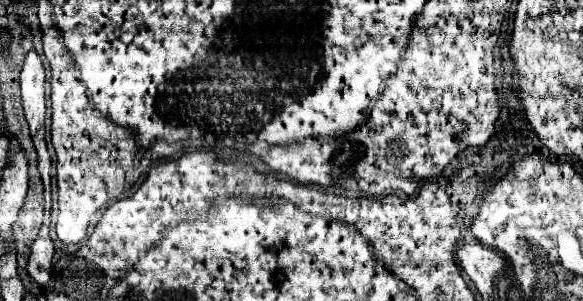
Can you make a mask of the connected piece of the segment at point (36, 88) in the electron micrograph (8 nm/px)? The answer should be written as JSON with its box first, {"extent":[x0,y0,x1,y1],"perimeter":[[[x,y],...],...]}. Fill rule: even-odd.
{"extent":[20,50,52,216],"perimeter":[[[30,50],[26,60],[24,60],[24,68],[20,72],[20,88],[22,88],[22,106],[24,106],[24,114],[26,120],[30,124],[30,136],[32,142],[38,150],[38,170],[44,182],[44,200],[46,200],[46,214],[50,216],[50,192],[52,192],[52,184],[50,184],[50,166],[52,166],[52,158],[48,154],[46,148],[46,140],[44,140],[44,114],[46,114],[46,100],[44,100],[44,84],[46,84],[46,70],[42,64],[42,58],[38,56],[36,50]]]}

